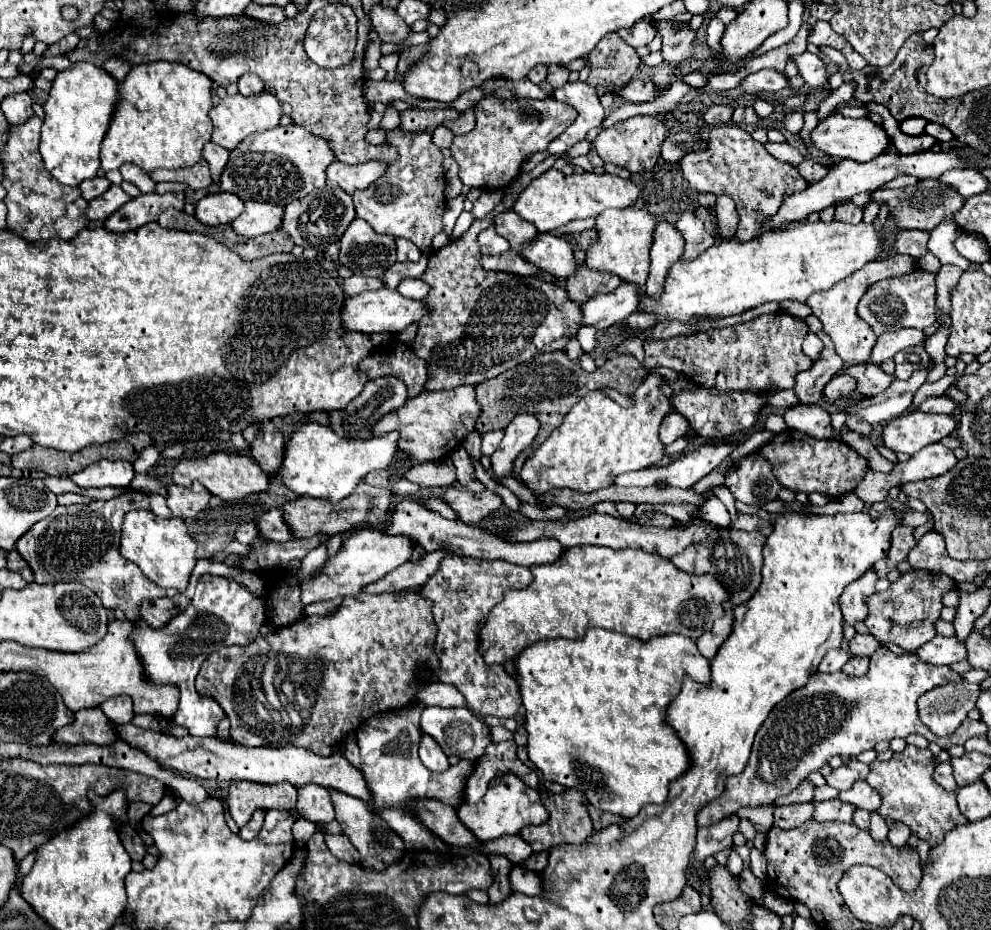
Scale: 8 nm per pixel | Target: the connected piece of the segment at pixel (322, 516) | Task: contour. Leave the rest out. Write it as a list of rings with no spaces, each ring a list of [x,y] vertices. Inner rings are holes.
[[[358,485],[356,493],[350,493],[344,497],[344,501],[338,503],[328,503],[328,501],[318,501],[318,499],[294,499],[282,507],[284,521],[288,521],[292,533],[296,539],[308,539],[320,533],[336,535],[336,533],[346,533],[354,525],[360,523],[370,523],[370,525],[382,525],[388,515],[390,515],[390,489],[380,489],[380,487],[370,487],[370,485]]]

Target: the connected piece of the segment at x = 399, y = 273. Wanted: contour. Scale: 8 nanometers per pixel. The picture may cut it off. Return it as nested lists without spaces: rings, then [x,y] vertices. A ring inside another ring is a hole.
[[[422,257],[418,263],[410,263],[410,261],[408,261],[408,263],[394,263],[394,265],[384,273],[382,281],[384,281],[384,285],[386,285],[388,289],[396,289],[396,285],[398,285],[402,279],[406,279],[406,277],[422,277],[426,265],[428,265],[428,257]]]

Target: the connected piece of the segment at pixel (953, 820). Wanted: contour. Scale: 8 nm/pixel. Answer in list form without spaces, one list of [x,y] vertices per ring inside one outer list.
[[[906,745],[906,749],[894,753],[890,761],[872,761],[870,773],[866,777],[866,783],[882,795],[882,807],[878,809],[878,813],[882,817],[892,817],[894,821],[906,823],[912,833],[916,833],[918,839],[928,841],[930,847],[938,845],[948,829],[968,823],[968,819],[958,809],[956,793],[940,789],[940,785],[936,785],[936,781],[932,779],[934,767],[934,755],[928,749]]]

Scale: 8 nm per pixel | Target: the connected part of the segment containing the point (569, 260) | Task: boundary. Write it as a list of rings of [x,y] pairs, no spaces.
[[[538,233],[534,241],[524,245],[524,249],[520,251],[524,259],[528,259],[530,263],[538,265],[540,269],[548,271],[558,279],[566,279],[578,269],[568,241],[550,233]]]

